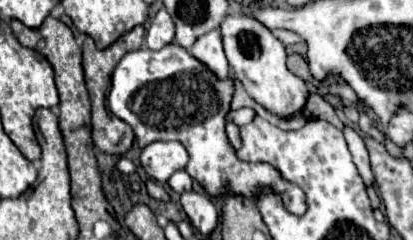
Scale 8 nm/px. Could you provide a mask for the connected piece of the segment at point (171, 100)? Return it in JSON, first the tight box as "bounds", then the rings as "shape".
{"bounds":[109,44,305,214],"shape":[[[167,44],[161,50],[139,48],[129,52],[117,64],[111,76],[109,110],[131,124],[137,142],[145,148],[155,140],[179,140],[189,152],[187,172],[195,178],[211,196],[223,196],[225,190],[239,192],[243,196],[257,196],[263,188],[273,188],[283,196],[283,204],[293,214],[305,212],[305,200],[301,188],[285,182],[269,164],[251,164],[235,156],[233,146],[225,136],[225,116],[229,112],[233,96],[233,80],[217,80],[207,72],[185,48]]]}

